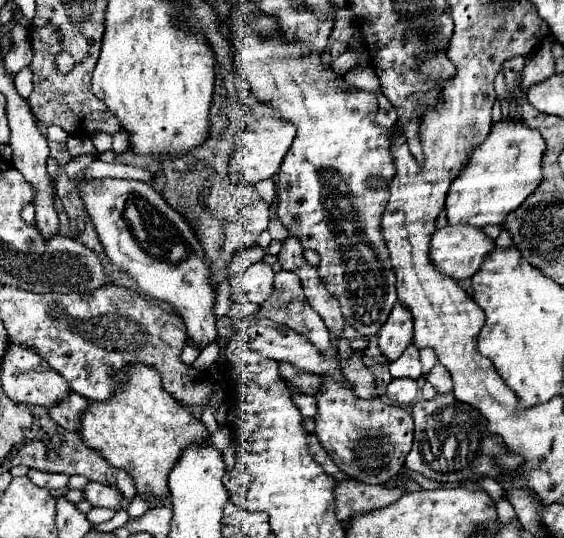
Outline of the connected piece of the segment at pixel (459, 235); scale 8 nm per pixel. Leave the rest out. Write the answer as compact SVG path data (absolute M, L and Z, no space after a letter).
M447 225L431 237L431 263L451 279L473 277L483 257L493 251L493 241L471 225Z

